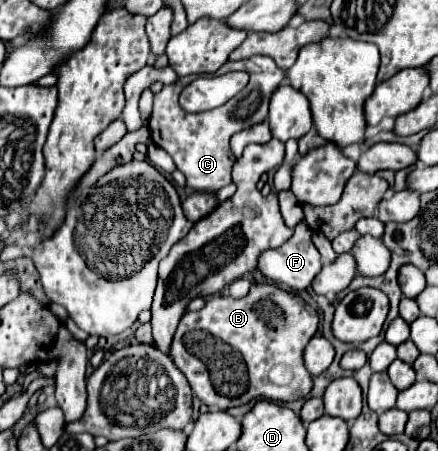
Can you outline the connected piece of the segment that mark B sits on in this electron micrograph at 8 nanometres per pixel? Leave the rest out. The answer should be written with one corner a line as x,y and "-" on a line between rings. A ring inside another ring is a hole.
252,284
244,298
214,294
202,310
186,312
174,334
170,356
206,406
228,410
256,398
292,402
308,396
312,390
312,376
304,366
302,354
316,328
316,310
298,294
274,284
-
200,330
212,334
218,344
212,346
210,342
210,346
200,346
204,344
200,342
-
222,342
228,346
220,346

